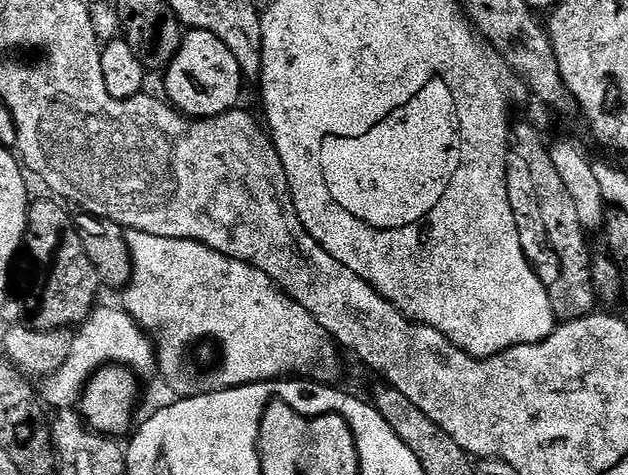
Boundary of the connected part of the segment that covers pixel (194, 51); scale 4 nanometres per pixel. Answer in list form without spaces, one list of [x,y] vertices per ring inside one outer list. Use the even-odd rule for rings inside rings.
[[[188,30],[183,44],[175,54],[175,60],[165,68],[167,95],[172,107],[187,117],[210,117],[232,110],[243,91],[243,70],[237,65],[237,57],[213,33]]]

